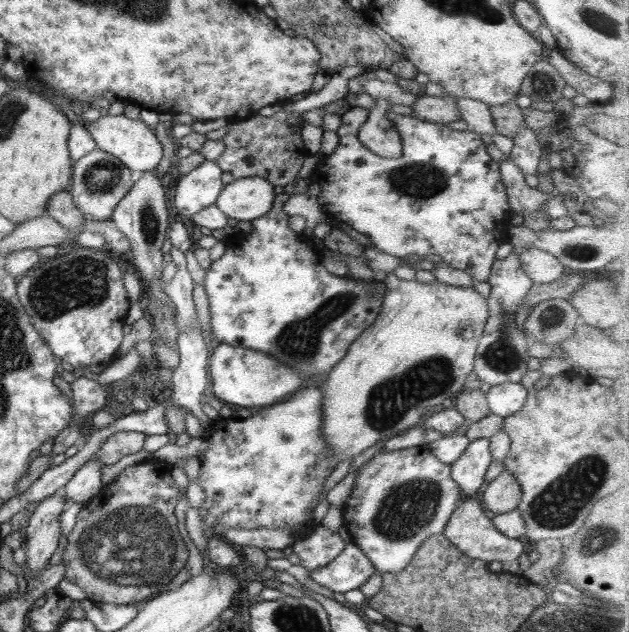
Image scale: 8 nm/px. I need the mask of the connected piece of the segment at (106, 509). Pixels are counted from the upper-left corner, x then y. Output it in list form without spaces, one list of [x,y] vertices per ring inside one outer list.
[[[139,462],[137,464],[125,467],[115,479],[102,487],[96,496],[91,497],[88,501],[83,503],[82,508],[76,515],[76,521],[71,533],[67,536],[67,545],[62,554],[61,562],[65,564],[63,579],[76,584],[85,592],[86,598],[93,602],[111,603],[117,605],[132,605],[135,602],[145,600],[147,596],[151,596],[153,592],[163,590],[164,586],[169,583],[172,578],[185,566],[187,562],[187,549],[176,530],[176,520],[173,515],[173,508],[178,501],[177,485],[173,479],[169,478],[169,474],[154,469],[152,462]]]

